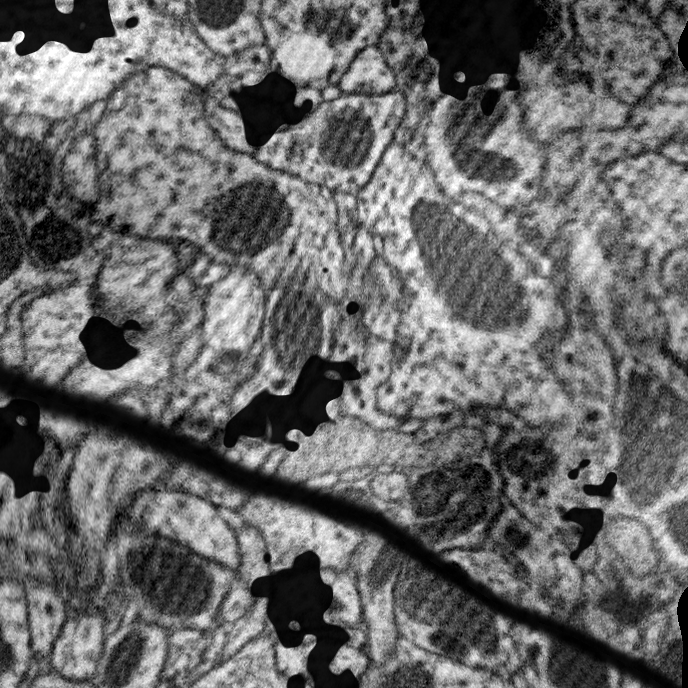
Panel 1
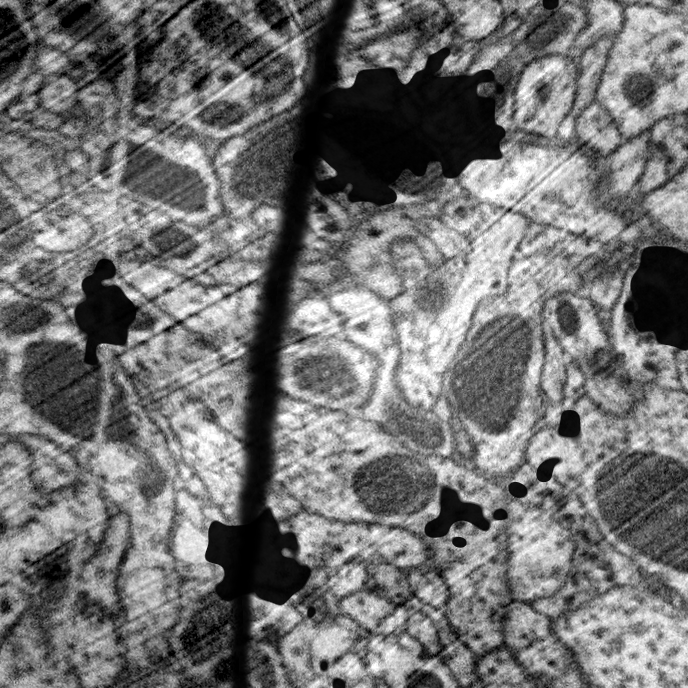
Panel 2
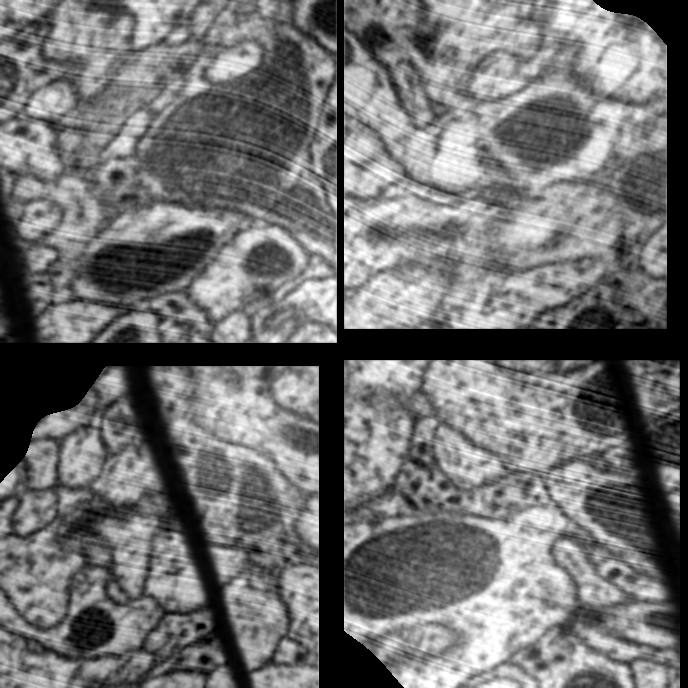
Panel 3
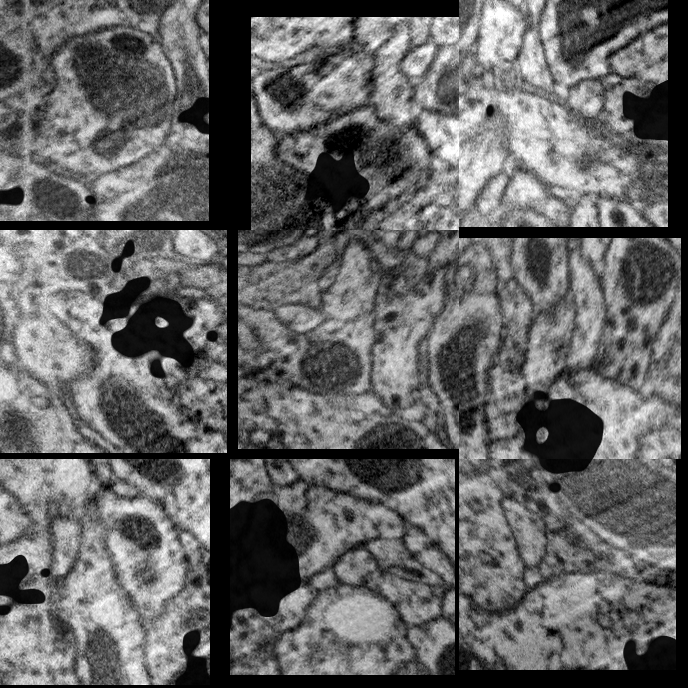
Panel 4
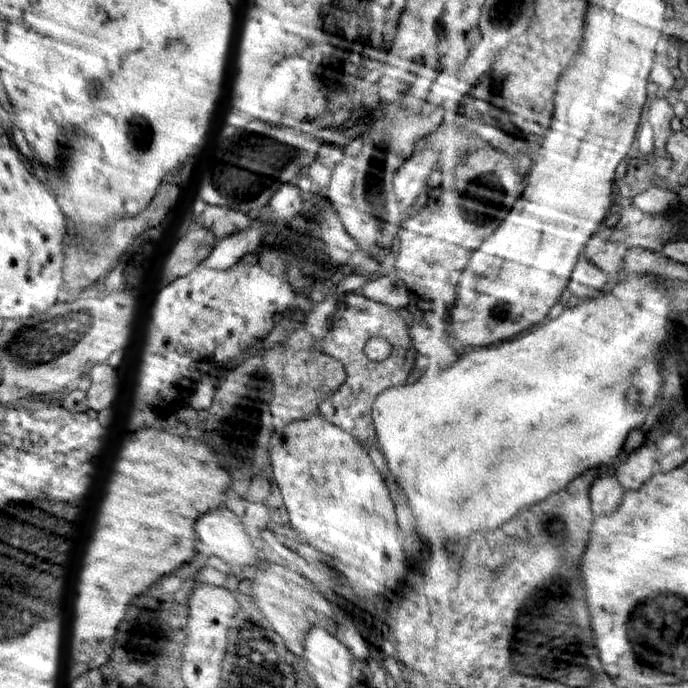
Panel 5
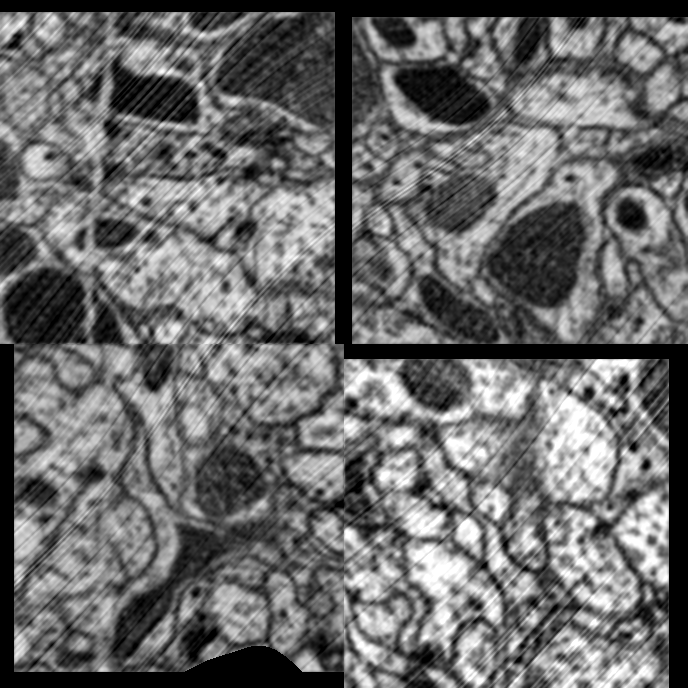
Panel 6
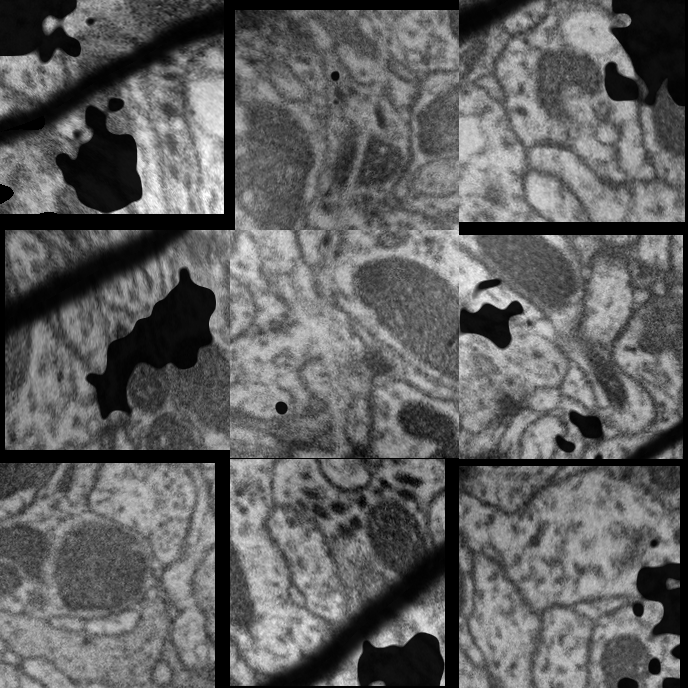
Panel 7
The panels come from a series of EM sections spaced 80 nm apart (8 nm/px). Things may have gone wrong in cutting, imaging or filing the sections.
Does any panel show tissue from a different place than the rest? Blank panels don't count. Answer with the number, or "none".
5

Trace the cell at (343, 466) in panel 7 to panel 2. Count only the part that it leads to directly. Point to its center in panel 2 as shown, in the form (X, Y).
(311, 318)

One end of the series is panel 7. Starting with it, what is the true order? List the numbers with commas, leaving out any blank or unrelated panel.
7, 1, 4, 3, 2, 6

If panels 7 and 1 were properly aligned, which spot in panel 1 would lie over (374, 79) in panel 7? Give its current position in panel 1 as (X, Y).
(546, 550)

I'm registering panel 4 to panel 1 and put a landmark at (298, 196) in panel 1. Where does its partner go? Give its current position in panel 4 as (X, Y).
(334, 471)

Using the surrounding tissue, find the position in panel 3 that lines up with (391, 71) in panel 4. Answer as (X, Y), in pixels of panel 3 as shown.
(199, 312)

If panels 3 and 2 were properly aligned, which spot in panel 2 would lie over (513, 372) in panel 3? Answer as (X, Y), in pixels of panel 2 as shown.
(436, 577)

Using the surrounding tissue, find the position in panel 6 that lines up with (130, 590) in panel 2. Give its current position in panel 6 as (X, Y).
(152, 476)

